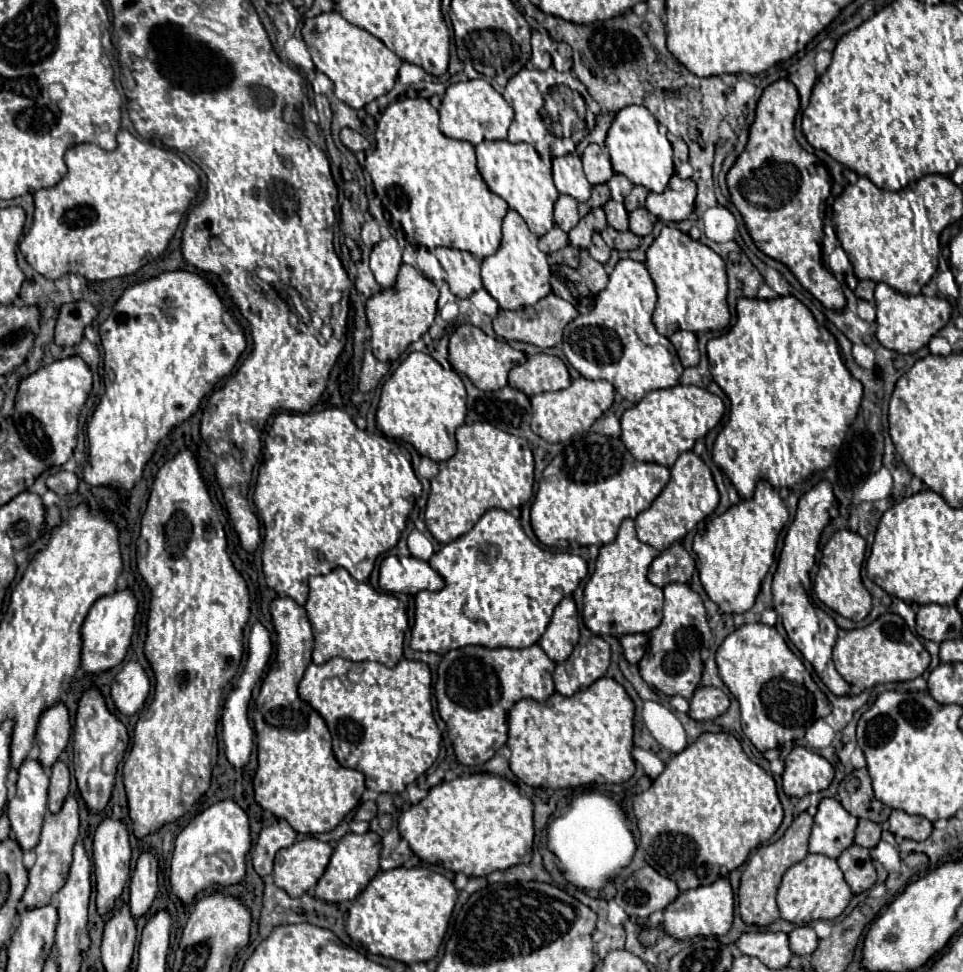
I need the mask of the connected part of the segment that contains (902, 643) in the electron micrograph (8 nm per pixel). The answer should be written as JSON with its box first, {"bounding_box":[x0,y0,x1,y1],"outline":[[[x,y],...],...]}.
{"bounding_box":[834,613,930,691],"outline":[[[884,613],[866,627],[844,631],[834,645],[834,665],[836,671],[860,691],[870,689],[878,683],[910,681],[920,677],[928,665],[930,655],[918,637],[912,635],[904,619],[896,613]]]}

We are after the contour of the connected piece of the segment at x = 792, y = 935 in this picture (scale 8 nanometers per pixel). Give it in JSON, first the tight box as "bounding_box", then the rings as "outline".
{"bounding_box":[788,925,818,955],"outline":[[[802,925],[802,927],[794,927],[788,933],[788,943],[790,943],[790,951],[796,955],[812,955],[818,947],[818,937],[814,933],[812,927]]]}

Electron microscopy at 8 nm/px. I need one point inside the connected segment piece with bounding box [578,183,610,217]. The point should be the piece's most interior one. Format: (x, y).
(600, 193)

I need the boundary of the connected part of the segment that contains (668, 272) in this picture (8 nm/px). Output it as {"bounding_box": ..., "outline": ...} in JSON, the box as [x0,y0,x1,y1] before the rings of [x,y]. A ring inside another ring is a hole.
{"bounding_box":[646,225,730,337],"outline":[[[666,225],[646,251],[646,267],[658,293],[652,323],[660,335],[670,337],[678,329],[688,329],[694,333],[718,331],[730,323],[730,311],[726,303],[726,265],[722,257],[708,245],[694,241],[676,227]]]}

